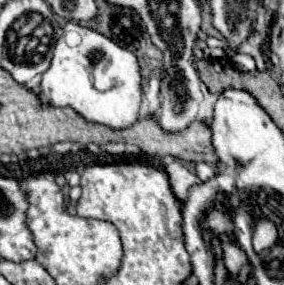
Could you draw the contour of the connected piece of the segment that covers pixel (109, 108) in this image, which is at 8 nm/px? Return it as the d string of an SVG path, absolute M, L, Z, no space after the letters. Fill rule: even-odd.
M68 21L62 29L62 37L56 41L52 65L42 75L38 99L46 107L48 105L72 107L78 115L82 115L90 123L102 123L110 129L128 129L138 121L140 103L142 103L142 73L138 59L132 51L116 45L112 39L104 37L102 33Z

